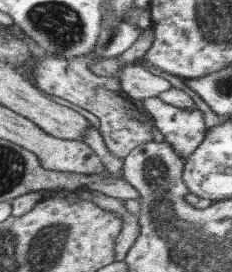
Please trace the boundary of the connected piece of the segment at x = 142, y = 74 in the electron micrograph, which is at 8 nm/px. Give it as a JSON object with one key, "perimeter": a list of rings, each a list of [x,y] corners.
{"perimeter":[[[139,64],[125,67],[121,71],[119,87],[122,94],[140,100],[158,97],[161,92],[173,88],[167,79],[151,73]]]}

